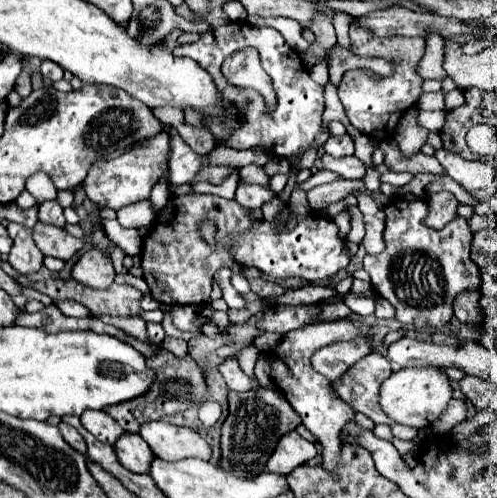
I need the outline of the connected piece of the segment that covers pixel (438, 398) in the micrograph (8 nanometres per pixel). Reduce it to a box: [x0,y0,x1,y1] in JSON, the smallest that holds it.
[381,367,453,429]

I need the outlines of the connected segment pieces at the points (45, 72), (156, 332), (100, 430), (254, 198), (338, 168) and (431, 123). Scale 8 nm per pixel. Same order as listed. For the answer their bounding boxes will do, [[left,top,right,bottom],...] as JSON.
[[41,61,63,81],[147,321,165,345],[81,409,123,443],[235,183,277,209],[321,155,365,179],[419,111,445,133]]

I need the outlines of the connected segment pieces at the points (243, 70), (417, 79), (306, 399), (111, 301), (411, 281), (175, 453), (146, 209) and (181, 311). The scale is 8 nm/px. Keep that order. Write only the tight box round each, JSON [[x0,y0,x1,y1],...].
[[221,47,277,111],[339,23,425,141],[267,319,359,473],[33,281,143,317],[363,198,481,329],[139,421,211,461],[117,199,155,227],[171,305,203,339]]

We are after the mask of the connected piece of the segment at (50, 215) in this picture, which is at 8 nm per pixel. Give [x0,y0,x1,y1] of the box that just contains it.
[39,201,65,227]

